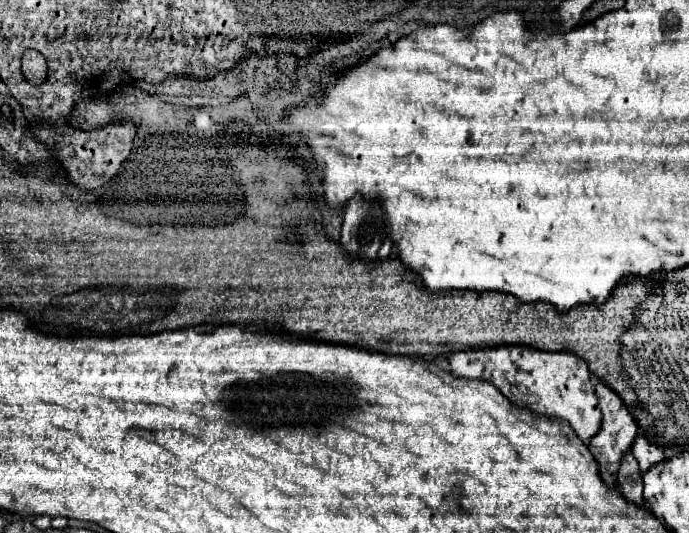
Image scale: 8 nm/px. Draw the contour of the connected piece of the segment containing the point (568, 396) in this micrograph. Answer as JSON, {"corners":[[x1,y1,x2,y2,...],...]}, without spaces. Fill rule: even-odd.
{"corners":[[496,345,496,347,448,353,448,363,450,363,450,373,454,377,484,379,496,385,498,391,516,407,528,407,542,417,558,417,558,419,568,421,582,441,588,441,598,431,600,413,598,413,598,399,594,395,594,385,590,381,590,371,588,371,586,361,574,353,566,353,566,351,548,353,548,351,540,351,540,349,526,347,526,345]]}

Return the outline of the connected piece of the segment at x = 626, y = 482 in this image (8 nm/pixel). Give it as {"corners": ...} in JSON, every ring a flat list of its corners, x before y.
{"corners":[[624,453,622,461,620,461,620,471,618,471,618,483,620,483,620,491,622,495,632,501,642,505,642,471,636,463,636,459,632,457,632,453]]}

